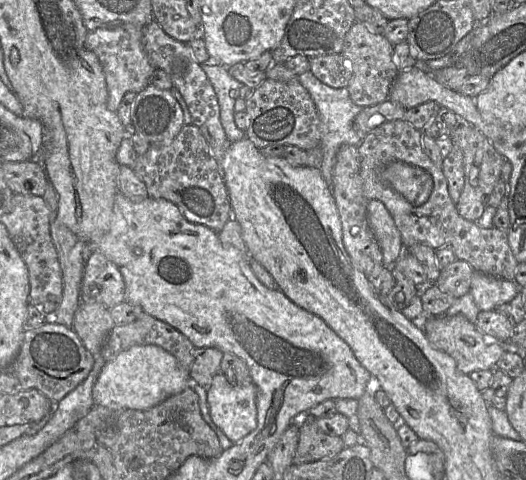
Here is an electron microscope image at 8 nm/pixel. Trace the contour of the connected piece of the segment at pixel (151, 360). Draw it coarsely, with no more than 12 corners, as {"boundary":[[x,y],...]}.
{"boundary":[[157,345],[105,363],[95,406],[147,410],[192,386]]}

